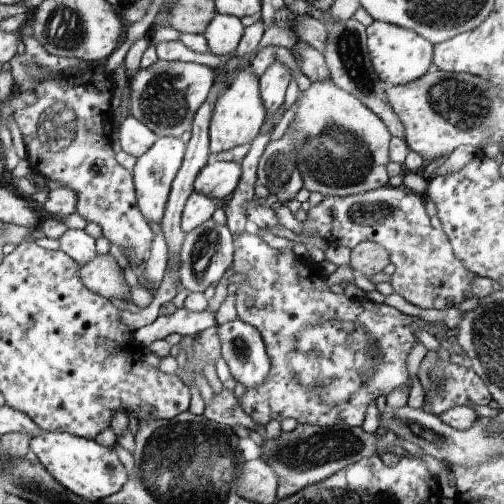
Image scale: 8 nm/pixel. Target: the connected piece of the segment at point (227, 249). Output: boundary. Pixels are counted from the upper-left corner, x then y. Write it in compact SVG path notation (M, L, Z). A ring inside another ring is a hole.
M212 219L186 233L179 253L182 287L190 293L205 292L211 284L219 282L233 264L233 240L234 236L227 226L216 224Z

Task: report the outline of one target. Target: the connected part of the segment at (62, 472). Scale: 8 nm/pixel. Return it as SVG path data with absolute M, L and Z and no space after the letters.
M44 432L32 438L30 450L56 481L90 503L109 498L127 483L128 474L118 456L112 448L104 447L94 439L76 437L64 432Z

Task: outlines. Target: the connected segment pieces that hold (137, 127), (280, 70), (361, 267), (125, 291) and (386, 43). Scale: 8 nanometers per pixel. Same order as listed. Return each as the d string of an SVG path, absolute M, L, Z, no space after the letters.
M128 115L117 129L120 134L120 146L128 155L139 158L145 154L158 139L140 120Z
M278 60L259 76L259 88L267 115L274 115L283 106L290 82L292 82L291 70Z
M365 241L351 250L351 268L372 278L391 264L390 254L380 244Z
M108 253L80 265L79 276L92 293L104 296L104 299L122 299L126 295L129 297L130 288L120 269L115 258Z
M374 21L365 32L373 70L386 88L415 82L432 70L434 46L418 33L381 21Z

